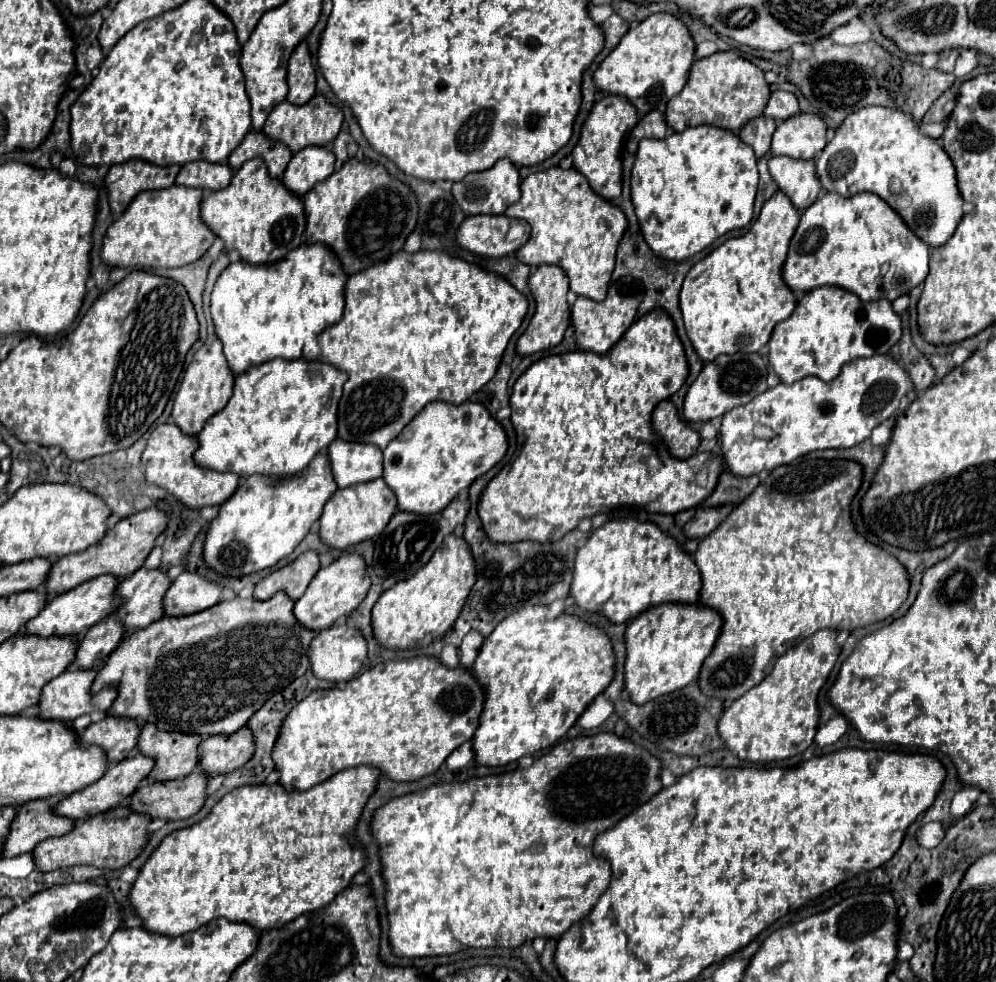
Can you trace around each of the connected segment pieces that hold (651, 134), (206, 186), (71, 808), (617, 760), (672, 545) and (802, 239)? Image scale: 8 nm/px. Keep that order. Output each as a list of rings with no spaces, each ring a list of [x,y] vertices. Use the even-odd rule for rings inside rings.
[[[649,112],[647,116],[643,116],[639,120],[639,124],[627,136],[625,150],[629,154],[633,154],[635,146],[637,146],[633,142],[643,140],[643,138],[665,138],[667,134],[669,134],[669,128],[667,128],[667,122],[665,122],[665,114],[663,112]]]
[[[207,160],[185,164],[177,176],[179,186],[203,188],[203,190],[221,190],[227,188],[233,178],[233,170],[227,164],[213,164]]]
[[[135,754],[131,758],[121,760],[119,764],[111,764],[101,780],[97,780],[91,786],[87,786],[83,790],[73,792],[71,796],[63,798],[55,806],[55,812],[59,812],[61,816],[67,816],[71,820],[85,820],[89,816],[103,814],[103,812],[115,808],[117,804],[121,804],[125,798],[129,798],[139,788],[139,784],[149,776],[149,772],[153,770],[153,766],[155,766],[155,760],[151,756],[145,756],[145,754]]]
[[[599,732],[595,736],[577,736],[559,742],[553,746],[551,752],[547,752],[541,758],[535,758],[535,762],[527,768],[517,768],[505,774],[495,776],[483,776],[483,778],[471,778],[467,782],[453,782],[453,784],[433,784],[425,790],[403,794],[381,806],[373,816],[373,836],[381,842],[381,866],[383,866],[383,878],[387,882],[387,910],[389,910],[389,942],[393,946],[393,952],[407,958],[421,958],[421,956],[441,956],[441,954],[453,954],[463,948],[517,948],[527,940],[535,940],[539,936],[545,938],[559,938],[565,934],[571,924],[583,920],[587,912],[595,906],[595,902],[601,898],[605,888],[611,880],[611,866],[607,860],[593,854],[593,842],[601,830],[607,830],[615,826],[621,818],[631,814],[637,806],[651,800],[663,786],[661,786],[661,760],[647,750],[639,748],[627,738],[621,738],[613,732]]]
[[[635,518],[609,520],[597,528],[587,544],[577,550],[571,596],[579,608],[593,608],[615,624],[639,616],[663,602],[693,604],[699,600],[701,574],[693,556],[653,522]]]
[[[835,192],[823,194],[815,204],[811,204],[803,214],[797,226],[797,232],[791,238],[789,256],[783,266],[783,278],[793,292],[809,292],[817,286],[833,284],[845,290],[855,292],[863,302],[887,298],[895,300],[915,286],[919,286],[929,274],[929,248],[913,236],[913,232],[899,220],[899,214],[889,208],[879,196],[871,192],[861,192],[849,198],[843,198]]]

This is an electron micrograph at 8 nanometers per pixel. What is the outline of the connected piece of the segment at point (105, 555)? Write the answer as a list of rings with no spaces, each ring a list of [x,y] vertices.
[[[155,506],[139,512],[139,514],[133,514],[133,516],[127,516],[123,518],[117,526],[113,526],[105,538],[93,546],[89,546],[85,552],[79,552],[79,554],[69,554],[69,556],[63,556],[59,558],[51,572],[49,572],[49,578],[45,582],[45,588],[47,592],[67,592],[75,586],[79,586],[81,582],[87,582],[91,578],[97,578],[101,574],[113,574],[117,578],[127,578],[131,576],[135,570],[139,570],[145,562],[145,558],[149,556],[149,552],[153,550],[155,546],[155,540],[165,532],[167,528],[167,514]]]

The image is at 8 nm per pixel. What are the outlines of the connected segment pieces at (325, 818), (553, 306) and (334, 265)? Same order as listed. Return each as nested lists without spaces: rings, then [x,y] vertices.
[[[355,766],[303,792],[287,792],[283,784],[241,786],[229,792],[213,806],[207,818],[189,828],[171,832],[141,868],[131,890],[131,904],[145,920],[145,928],[179,936],[215,918],[227,918],[231,922],[247,922],[263,932],[283,928],[301,914],[327,906],[351,884],[353,876],[365,868],[365,852],[361,848],[357,850],[355,866],[355,850],[347,834],[357,826],[369,796],[377,788],[379,774],[381,772],[373,766]]]
[[[539,266],[529,278],[529,288],[535,296],[537,312],[517,342],[517,352],[521,356],[529,356],[529,354],[547,350],[551,346],[557,346],[563,340],[563,334],[571,322],[571,304],[567,302],[569,278],[565,276],[565,272],[559,266]]]
[[[301,244],[297,256],[275,264],[229,264],[213,288],[211,316],[233,374],[271,358],[301,358],[305,340],[343,316],[347,278],[341,260],[325,244]]]

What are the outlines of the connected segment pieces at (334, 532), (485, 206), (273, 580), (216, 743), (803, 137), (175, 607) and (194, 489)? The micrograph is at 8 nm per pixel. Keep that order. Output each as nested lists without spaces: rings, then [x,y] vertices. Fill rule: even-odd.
[[[383,478],[371,480],[367,484],[343,488],[343,490],[337,490],[331,496],[329,504],[323,508],[319,534],[321,534],[323,542],[327,542],[329,546],[343,550],[343,548],[349,548],[363,540],[371,540],[373,536],[383,532],[383,528],[387,526],[387,520],[391,520],[391,516],[395,512],[397,512],[395,492],[391,492],[391,488],[385,484]]]
[[[503,158],[499,160],[493,168],[489,168],[487,172],[475,172],[475,174],[467,174],[463,180],[453,184],[453,196],[457,200],[457,204],[461,204],[463,212],[467,212],[467,216],[473,214],[503,214],[513,202],[517,202],[521,198],[521,190],[519,190],[519,170],[517,166]]]
[[[315,550],[303,552],[295,562],[271,572],[255,586],[257,600],[269,600],[279,590],[285,590],[293,600],[299,600],[307,590],[309,582],[319,570],[319,554]]]
[[[243,726],[239,732],[233,734],[215,734],[201,742],[201,768],[209,776],[229,774],[251,760],[255,752],[255,738],[253,732]]]
[[[795,114],[777,126],[771,152],[809,160],[817,158],[827,142],[827,124],[819,114]]]
[[[185,572],[181,574],[165,596],[165,614],[167,616],[189,616],[201,610],[207,610],[221,602],[223,586],[195,574]]]
[[[173,422],[167,424],[159,424],[147,442],[147,448],[143,452],[143,466],[145,466],[145,476],[147,482],[157,484],[165,490],[169,490],[177,500],[181,500],[183,504],[187,504],[189,508],[205,508],[205,506],[215,506],[215,504],[223,504],[239,486],[239,476],[231,474],[231,472],[215,472],[209,468],[201,468],[195,460],[193,454],[199,448],[199,440],[197,436],[189,436],[185,432],[181,432]]]

